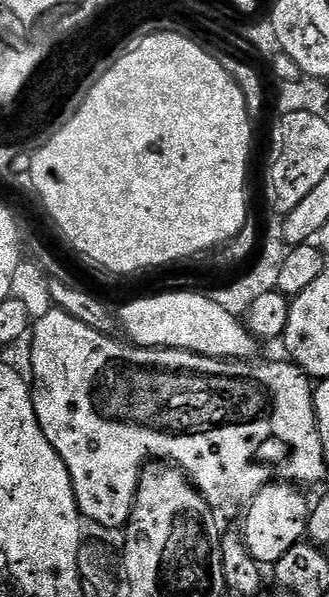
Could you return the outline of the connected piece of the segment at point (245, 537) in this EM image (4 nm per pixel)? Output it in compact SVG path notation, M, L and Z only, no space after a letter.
M275 482L264 486L248 501L245 509L246 521L242 524L240 535L252 558L257 560L259 565L272 566L280 558L284 558L284 554L288 554L292 546L303 543L310 527L312 504L311 501L306 501L302 492L305 491L301 487L289 482Z

